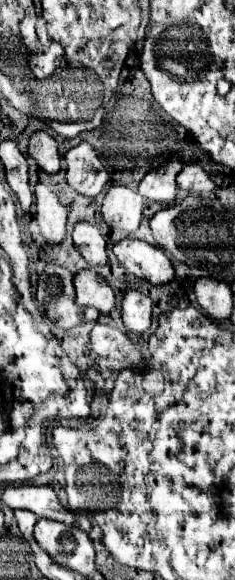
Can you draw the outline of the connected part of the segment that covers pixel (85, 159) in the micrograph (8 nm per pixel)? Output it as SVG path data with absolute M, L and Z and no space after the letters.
M81 142L65 154L67 184L83 196L97 196L109 182L109 172L89 142Z

